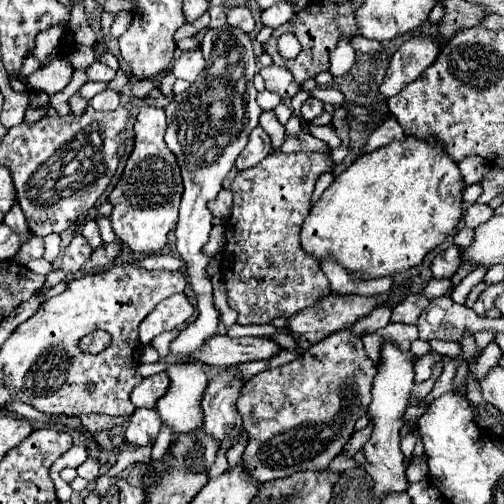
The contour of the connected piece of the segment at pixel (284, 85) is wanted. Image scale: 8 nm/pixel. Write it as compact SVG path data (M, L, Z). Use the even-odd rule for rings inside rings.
M278 65L260 67L258 73L264 77L266 89L272 93L278 93L282 99L292 99L298 91L302 91L302 85L296 85L292 73L288 73L288 69L284 67L278 67Z

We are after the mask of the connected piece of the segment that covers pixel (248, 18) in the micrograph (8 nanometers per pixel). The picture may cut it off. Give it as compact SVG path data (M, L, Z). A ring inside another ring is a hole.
M232 7L228 9L228 25L230 27L238 27L242 29L244 33L250 33L254 29L254 19L248 11L248 7Z

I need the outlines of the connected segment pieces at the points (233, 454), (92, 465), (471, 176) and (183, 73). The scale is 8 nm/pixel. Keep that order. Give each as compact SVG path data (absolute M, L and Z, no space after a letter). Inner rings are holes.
M242 427L242 431L245 433L245 439L239 441L234 446L232 446L226 454L228 467L233 467L236 464L236 461L241 458L248 444L249 437L243 427Z
M86 459L80 467L78 467L78 477L86 479L86 481L94 481L100 477L100 463L96 459Z
M466 157L464 161L458 163L458 167L460 167L462 177L468 185L470 183L482 183L484 175L490 171L490 163L480 159L480 157Z
M184 51L176 59L176 63L172 67L172 73L176 75L176 79L186 79L186 81L194 83L202 69L204 69L204 57L202 57L202 53L200 51Z

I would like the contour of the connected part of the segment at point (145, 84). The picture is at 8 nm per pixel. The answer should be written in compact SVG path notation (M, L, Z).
M134 81L134 83L132 83L132 95L134 95L134 97L140 97L140 99L146 99L148 93L150 93L154 87L158 87L156 81Z

